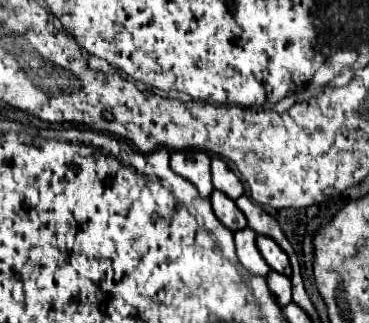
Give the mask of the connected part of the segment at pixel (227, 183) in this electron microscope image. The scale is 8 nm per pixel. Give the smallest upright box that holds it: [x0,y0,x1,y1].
[212,157,244,199]

